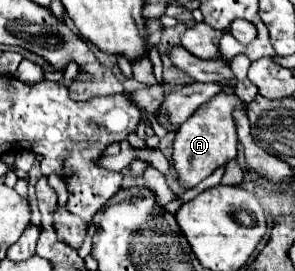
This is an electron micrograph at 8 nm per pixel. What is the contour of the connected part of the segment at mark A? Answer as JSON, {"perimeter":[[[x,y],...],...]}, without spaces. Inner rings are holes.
{"perimeter":[[[223,86],[219,94],[203,104],[203,108],[197,108],[191,118],[179,126],[173,142],[173,164],[179,180],[187,188],[193,188],[217,166],[223,166],[227,160],[237,156],[237,128],[233,118],[233,110],[237,108],[243,108],[243,100],[231,92],[231,86]]]}

